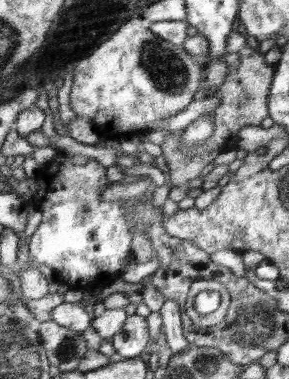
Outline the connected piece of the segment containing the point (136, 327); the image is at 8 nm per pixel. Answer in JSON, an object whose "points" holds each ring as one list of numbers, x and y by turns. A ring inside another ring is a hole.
{"points":[[133,315,126,318,122,329,112,338,111,343,118,358,130,359,145,356,149,340,146,318]]}

